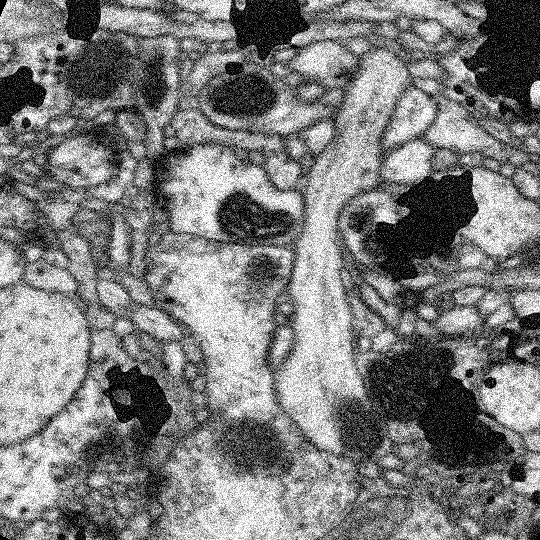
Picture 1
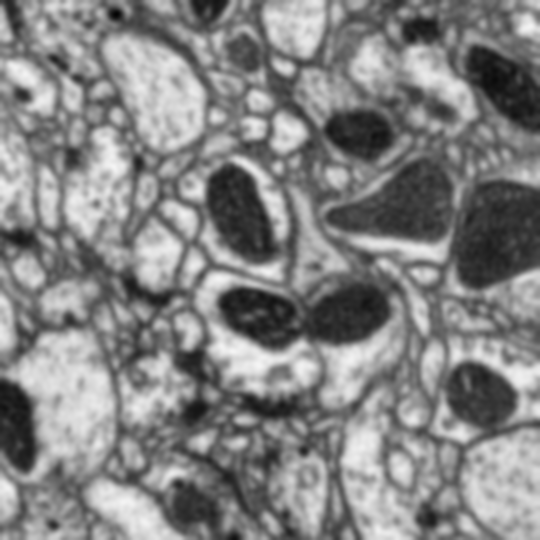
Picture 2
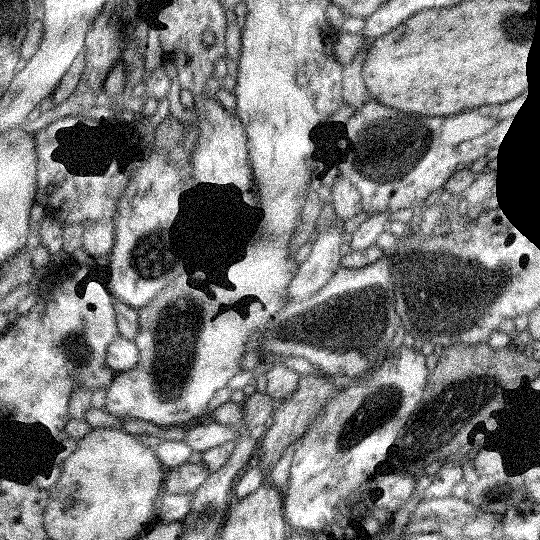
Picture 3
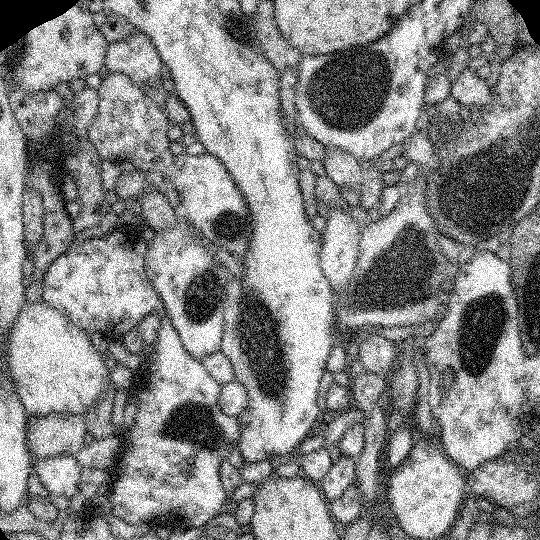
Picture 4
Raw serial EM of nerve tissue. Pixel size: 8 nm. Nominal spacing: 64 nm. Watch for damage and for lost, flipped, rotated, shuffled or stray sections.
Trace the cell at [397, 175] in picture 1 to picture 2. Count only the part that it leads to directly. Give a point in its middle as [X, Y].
[181, 215]

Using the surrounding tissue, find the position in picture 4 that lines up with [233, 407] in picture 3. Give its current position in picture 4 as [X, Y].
[342, 394]

